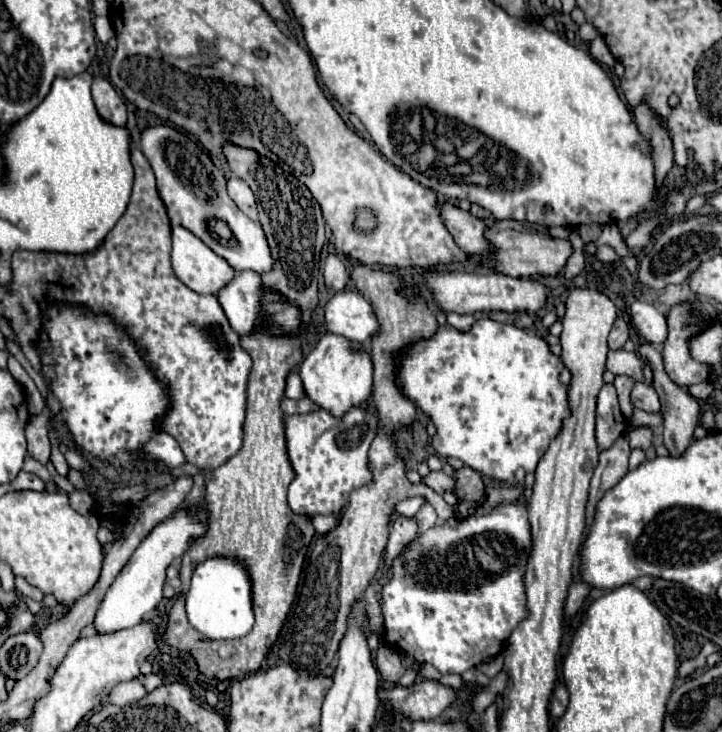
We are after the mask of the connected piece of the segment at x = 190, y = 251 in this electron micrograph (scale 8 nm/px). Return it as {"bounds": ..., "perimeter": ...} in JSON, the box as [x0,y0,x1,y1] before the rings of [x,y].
{"bounds":[171,227,235,295],"perimeter":[[[173,227],[173,253],[171,253],[171,263],[175,275],[195,293],[203,295],[217,295],[225,285],[229,285],[235,277],[235,269],[219,257],[215,251],[211,251],[199,237],[195,237],[191,231],[185,227]]]}

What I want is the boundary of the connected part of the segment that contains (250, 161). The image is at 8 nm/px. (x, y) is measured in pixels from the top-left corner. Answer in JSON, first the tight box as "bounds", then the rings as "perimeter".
{"bounds":[225,145,325,325],"perimeter":[[[227,145],[225,157],[227,163],[239,179],[247,181],[251,191],[261,197],[259,205],[259,221],[271,245],[271,253],[275,253],[275,269],[271,273],[263,273],[263,283],[269,289],[283,293],[287,299],[295,301],[303,309],[303,323],[309,325],[311,309],[317,305],[317,281],[319,281],[319,255],[325,245],[325,219],[321,215],[319,203],[311,195],[299,195],[299,203],[293,203],[293,191],[287,175],[275,167],[271,161],[261,159],[251,149],[239,149],[235,145]]]}

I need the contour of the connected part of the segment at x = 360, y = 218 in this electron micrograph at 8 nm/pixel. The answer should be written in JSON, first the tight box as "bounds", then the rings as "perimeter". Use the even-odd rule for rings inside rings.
{"bounds":[355,209,377,233],"perimeter":[[[357,209],[357,217],[355,217],[355,231],[357,233],[371,233],[377,227],[377,217],[371,209]]]}

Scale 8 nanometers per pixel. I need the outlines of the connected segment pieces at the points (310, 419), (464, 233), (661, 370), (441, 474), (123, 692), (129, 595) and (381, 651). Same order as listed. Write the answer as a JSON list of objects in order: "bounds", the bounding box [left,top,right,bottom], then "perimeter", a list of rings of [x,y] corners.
[{"bounds":[285,407,379,517],"perimeter":[[[353,407],[343,417],[327,417],[327,423],[323,423],[323,411],[311,411],[305,415],[289,415],[285,417],[285,439],[287,439],[287,455],[291,461],[291,467],[295,471],[295,479],[289,485],[289,505],[295,513],[313,517],[317,513],[339,513],[347,505],[347,497],[353,489],[363,487],[371,481],[371,469],[369,469],[369,457],[367,451],[371,447],[371,441],[379,435],[379,419],[375,413]]]},{"bounds":[437,201,489,255],"perimeter":[[[437,201],[439,215],[447,227],[447,231],[453,235],[455,243],[465,251],[473,255],[483,255],[489,251],[487,241],[483,239],[485,221],[473,217],[469,211],[461,211],[449,201]]]},{"bounds":[637,341,701,455],"perimeter":[[[643,341],[639,347],[637,347],[637,353],[649,363],[649,367],[651,367],[651,371],[653,371],[653,389],[657,391],[657,395],[659,395],[659,399],[661,399],[661,413],[663,413],[663,443],[665,443],[665,447],[669,449],[669,453],[671,455],[679,455],[679,453],[683,453],[683,449],[691,443],[691,439],[693,439],[693,429],[695,429],[695,425],[697,425],[697,421],[699,421],[699,415],[701,415],[701,411],[699,411],[699,403],[685,391],[685,389],[681,389],[679,385],[675,385],[671,379],[669,379],[669,375],[665,373],[665,367],[663,367],[663,355],[661,355],[661,351],[659,349],[655,349],[651,343],[647,343],[647,341]]]},{"bounds":[423,471,457,495],"perimeter":[[[433,471],[429,477],[423,479],[423,483],[427,483],[431,489],[435,489],[435,491],[441,493],[441,495],[443,495],[445,491],[455,493],[455,489],[457,489],[455,481],[453,481],[445,471]]]},{"bounds":[109,679,147,707],"perimeter":[[[137,679],[123,681],[111,689],[109,703],[123,707],[123,705],[129,705],[131,701],[137,701],[139,697],[145,697],[145,695],[147,695],[147,691],[143,689],[143,685]]]},{"bounds":[95,503,209,633],"perimeter":[[[185,503],[169,515],[165,521],[157,523],[151,533],[141,541],[141,545],[135,549],[127,565],[121,569],[113,585],[109,587],[105,599],[101,601],[99,613],[95,615],[95,627],[99,633],[113,633],[119,629],[127,629],[131,625],[137,625],[145,619],[149,611],[153,611],[161,599],[163,599],[163,585],[165,585],[165,571],[171,565],[173,559],[179,559],[187,553],[193,541],[201,539],[207,533],[209,525],[209,511],[205,503],[199,503],[195,507],[187,507]]]},{"bounds":[375,645,405,681],"perimeter":[[[381,645],[377,649],[375,665],[377,665],[379,675],[385,681],[395,681],[395,677],[403,677],[403,673],[405,673],[405,667],[403,667],[403,663],[399,659],[399,653],[395,653],[395,649],[391,649],[387,645]]]}]

